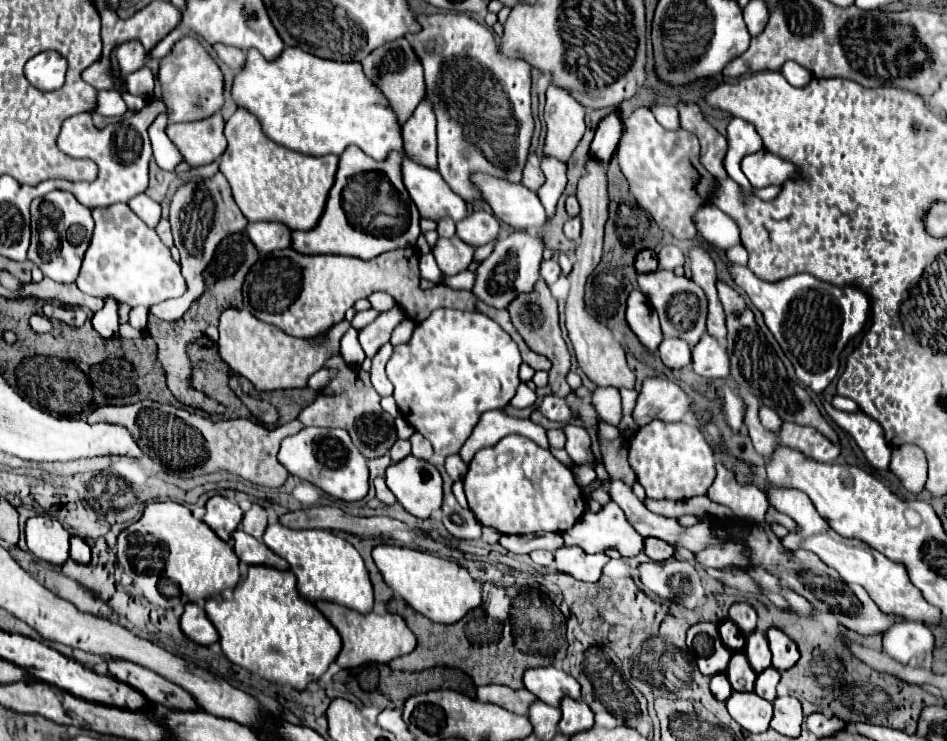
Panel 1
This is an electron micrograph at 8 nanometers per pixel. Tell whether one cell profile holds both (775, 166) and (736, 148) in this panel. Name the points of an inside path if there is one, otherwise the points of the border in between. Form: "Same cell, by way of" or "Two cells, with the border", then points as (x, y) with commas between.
Two cells, with the border (752, 188), (752, 185), (741, 169), (740, 162), (745, 155), (750, 155), (764, 149)

